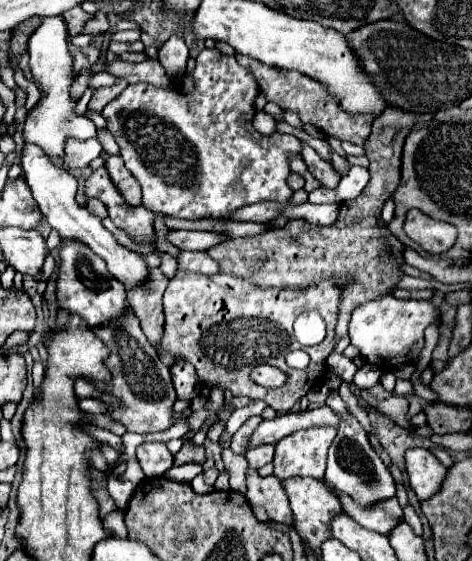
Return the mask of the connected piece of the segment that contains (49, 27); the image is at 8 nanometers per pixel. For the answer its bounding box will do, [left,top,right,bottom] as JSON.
[23,16,97,168]

